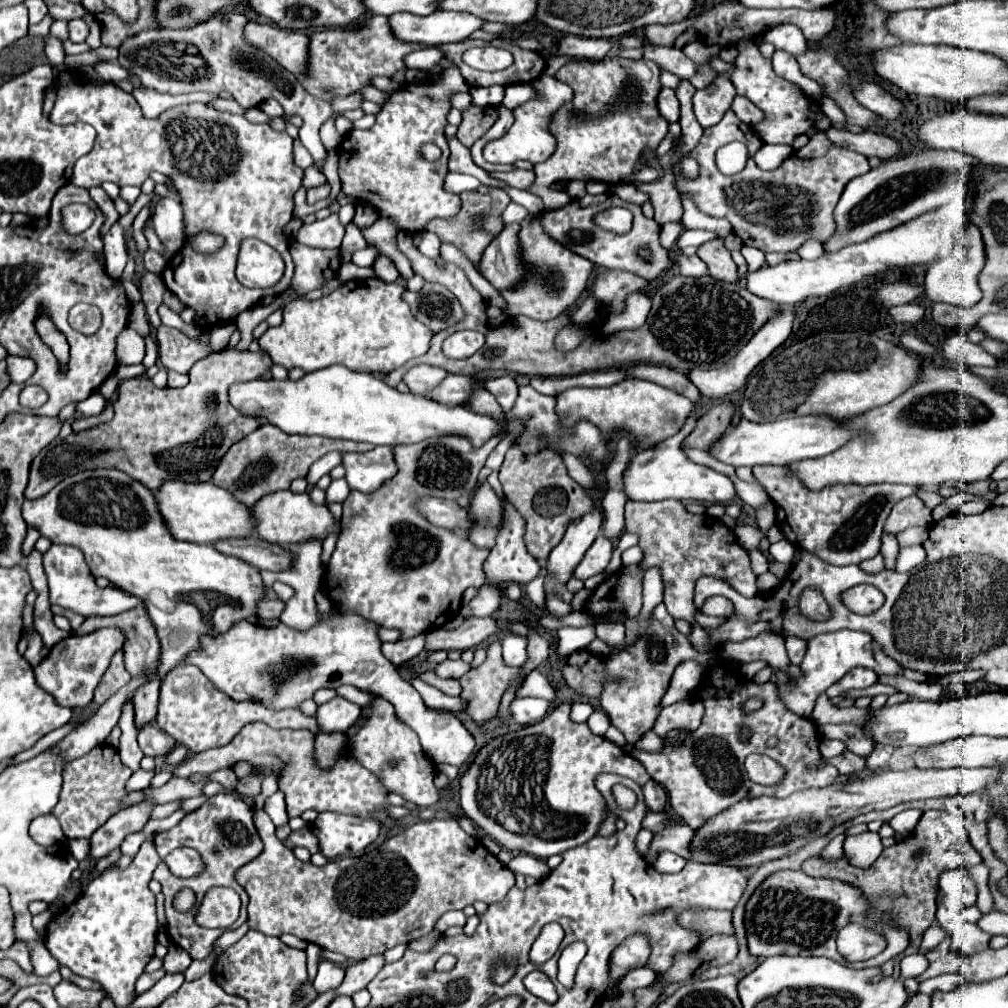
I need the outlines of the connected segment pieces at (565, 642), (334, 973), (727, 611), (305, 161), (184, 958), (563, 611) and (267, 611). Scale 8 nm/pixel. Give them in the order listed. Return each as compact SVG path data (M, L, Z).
M585 626L585 628L559 628L557 630L555 654L557 654L557 658L567 658L575 650L585 648L591 640L595 640L595 628L593 626Z
M321 960L313 988L317 990L317 994L323 994L327 990L337 990L337 986L343 982L343 974L345 974L345 970L341 966L337 966L329 960Z
M713 596L713 598L709 598L705 602L705 606L703 606L701 612L707 614L707 616L725 616L725 618L731 618L733 612L735 612L735 608L733 608L733 604L727 598Z
M299 138L293 140L293 162L299 166L299 168L309 168L313 164L313 156L309 154L307 148L303 146Z
M171 944L167 956L163 958L163 968L165 968L167 972L185 972L191 962L193 962L193 960L189 958L189 954L187 954L185 950L181 950L181 946Z
M559 596L557 598L547 598L545 604L547 604L547 612L555 618L563 618L563 616L571 614L571 606L565 604L563 600L559 600Z
M263 598L259 604L257 604L257 614L259 618L277 618L283 610L283 602L279 598Z

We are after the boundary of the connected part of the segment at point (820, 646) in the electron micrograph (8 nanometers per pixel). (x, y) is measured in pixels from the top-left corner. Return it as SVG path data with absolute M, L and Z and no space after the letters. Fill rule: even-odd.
M837 630L829 634L821 634L817 638L811 638L807 644L807 652L801 662L801 674L789 676L785 682L777 682L777 692L781 702L797 716L809 718L813 712L815 700L819 694L823 694L831 684L835 684L841 676L845 676L851 668L865 666L871 668L877 674L901 674L901 668L897 662L893 662L889 656L881 652L881 648L865 634L865 632L853 632L853 630ZM863 662L863 664L861 664Z

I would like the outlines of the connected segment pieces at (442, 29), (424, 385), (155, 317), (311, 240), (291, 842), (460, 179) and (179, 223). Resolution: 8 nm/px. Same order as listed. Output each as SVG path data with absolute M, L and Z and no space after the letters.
M397 12L389 16L389 28L397 40L421 46L461 42L481 24L483 20L467 12L435 12L429 16Z
M419 364L419 366L413 366L411 370L407 370L407 374L403 376L403 382L409 386L409 390L413 394L425 394L427 390L435 388L445 376L447 376L447 372L441 368Z
M147 272L139 285L142 301L146 306L148 321L151 326L158 328L161 320L158 307L163 303L163 295L167 290L160 275Z
M329 214L325 220L315 220L303 224L295 240L313 248L339 248L345 234L345 226L339 222L337 214Z
M303 828L299 832L291 832L287 838L287 846L295 848L295 846L303 846L309 852L317 852L317 838L313 838L313 832L309 828Z
M449 172L447 174L447 180L445 180L445 190L449 192L455 192L455 194L461 194L465 190L475 190L481 182L473 176L465 176L465 174L455 174L455 172Z
M159 198L151 210L151 224L163 244L163 258L169 260L185 242L183 210L175 198Z

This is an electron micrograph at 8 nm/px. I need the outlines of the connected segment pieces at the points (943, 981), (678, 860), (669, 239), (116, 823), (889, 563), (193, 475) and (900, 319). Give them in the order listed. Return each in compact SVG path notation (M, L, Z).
M941 974L937 978L929 978L919 984L919 992L923 994L933 994L933 992L951 992L957 990L963 984L963 978L957 974Z
M673 852L659 854L657 862L653 864L653 868L659 870L659 872L679 872L683 866L685 866L685 860L681 856L673 854Z
M667 222L665 226L661 226L661 236L659 236L661 246L663 246L663 248L671 248L671 246L675 246L675 240L679 238L681 232L683 232L681 222Z
M143 802L143 804L135 804L129 806L121 812L117 812L115 816L111 816L89 840L89 858L103 858L107 856L111 850L119 848L121 842L125 840L127 834L131 832L139 832L145 822L149 820L149 812L151 812L153 804L151 802Z
M883 532L881 536L881 554L885 558L885 568L893 570L895 568L895 556L897 556L897 550L899 550L899 544L897 544L897 538L893 534L887 534Z
M225 348L199 360L189 370L189 384L179 390L159 390L145 376L123 380L117 388L117 400L113 402L113 420L77 434L73 432L67 438L57 436L49 446L45 446L31 462L25 496L29 500L41 498L67 474L71 476L81 470L97 468L121 470L149 490L157 490L167 474L187 482L211 480L219 458L225 456L231 444L259 428L255 418L241 416L241 412L229 404L229 386L233 382L261 378L271 364L273 362L265 352L237 352L233 348Z
M901 304L887 310L887 316L895 324L919 324L925 320L925 308L921 304Z

